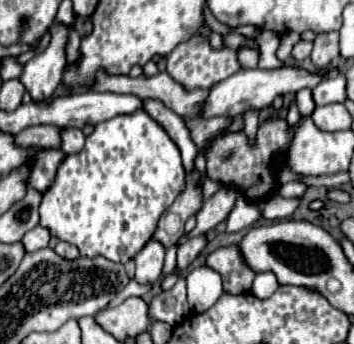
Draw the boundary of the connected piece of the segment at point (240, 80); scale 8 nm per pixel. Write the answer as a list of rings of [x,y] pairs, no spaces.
[[[284,65],[278,69],[240,69],[238,73],[234,73],[230,79],[214,85],[210,89],[210,95],[206,99],[206,107],[202,111],[202,117],[214,117],[214,115],[240,115],[246,109],[254,107],[254,109],[262,109],[274,103],[274,99],[278,95],[286,95],[286,93],[296,93],[304,87],[314,89],[322,79],[332,79],[334,75],[338,75],[338,69],[330,69],[330,71],[310,71],[306,67],[292,67],[292,65]]]

